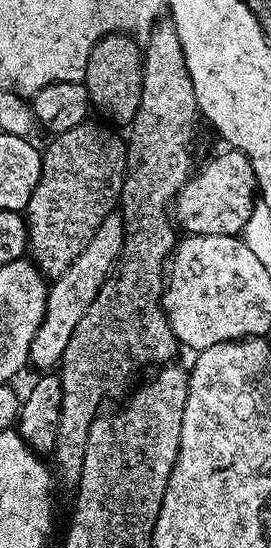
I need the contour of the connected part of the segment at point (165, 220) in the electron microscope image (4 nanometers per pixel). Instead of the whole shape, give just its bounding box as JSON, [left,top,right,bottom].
[51,21,199,488]

